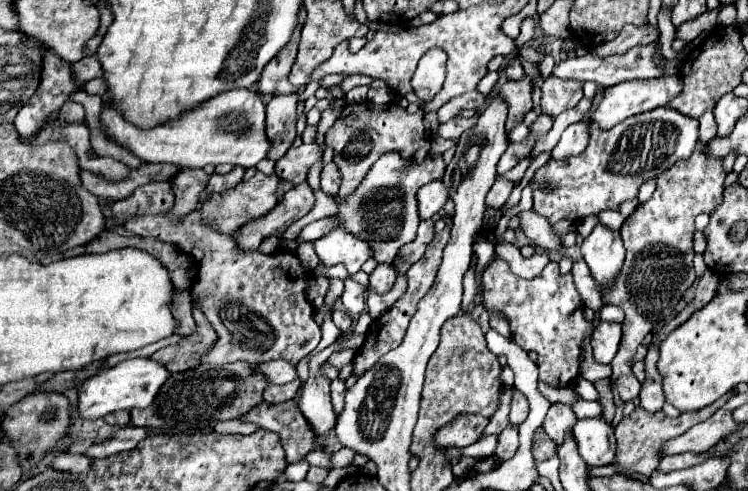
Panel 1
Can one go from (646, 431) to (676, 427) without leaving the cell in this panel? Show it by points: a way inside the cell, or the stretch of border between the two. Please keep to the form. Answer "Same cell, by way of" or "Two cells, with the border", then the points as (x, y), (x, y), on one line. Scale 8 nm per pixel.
Same cell, by way of (662, 427)

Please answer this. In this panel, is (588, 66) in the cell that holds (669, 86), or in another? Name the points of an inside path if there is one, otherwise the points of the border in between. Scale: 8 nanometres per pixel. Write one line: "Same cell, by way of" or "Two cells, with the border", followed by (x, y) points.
Two cells, with the border (604, 89), (608, 87), (613, 87), (617, 84), (622, 84), (622, 81), (646, 80), (649, 78), (663, 76)

